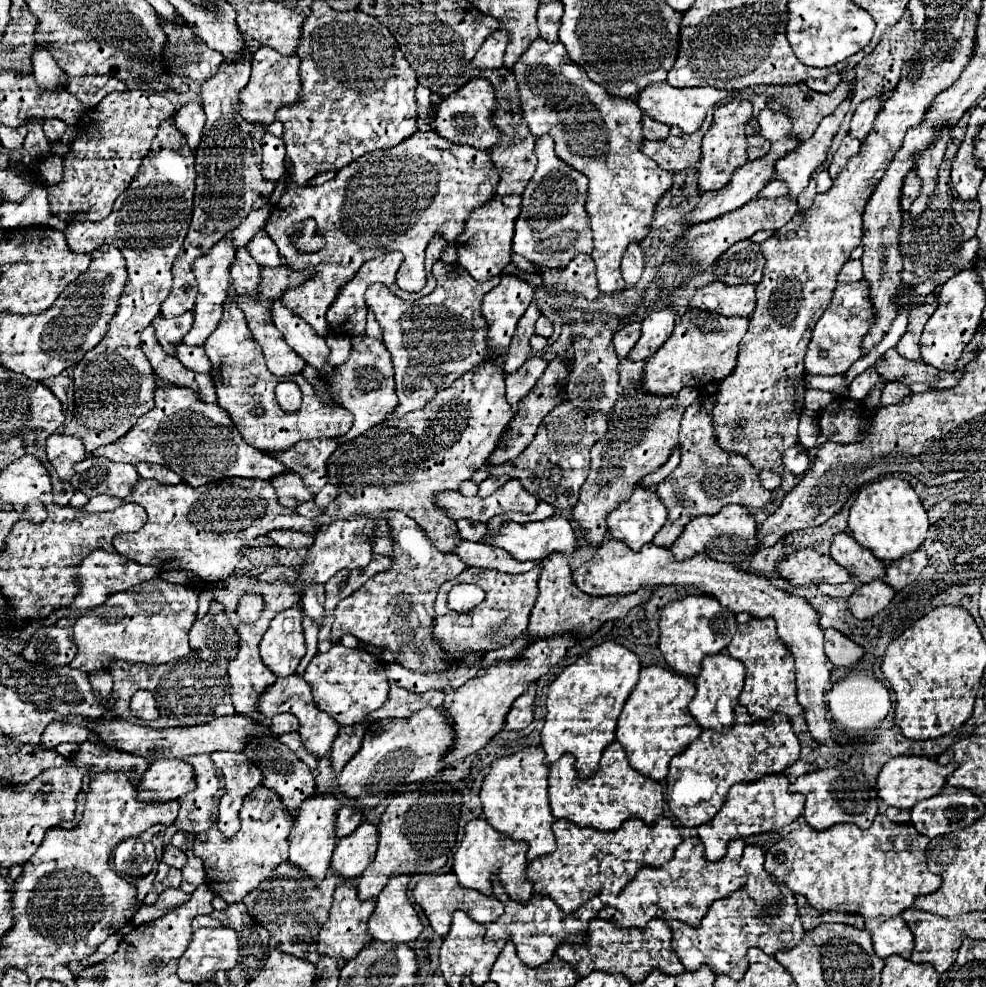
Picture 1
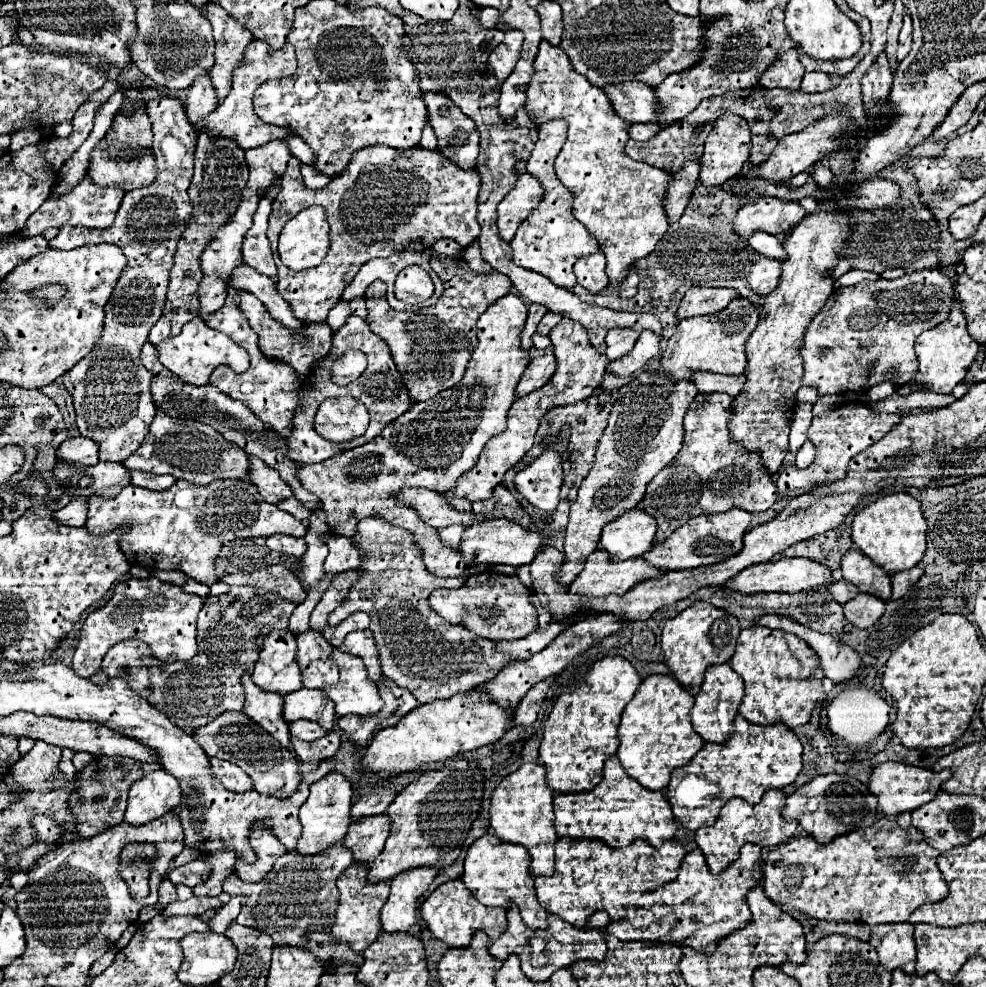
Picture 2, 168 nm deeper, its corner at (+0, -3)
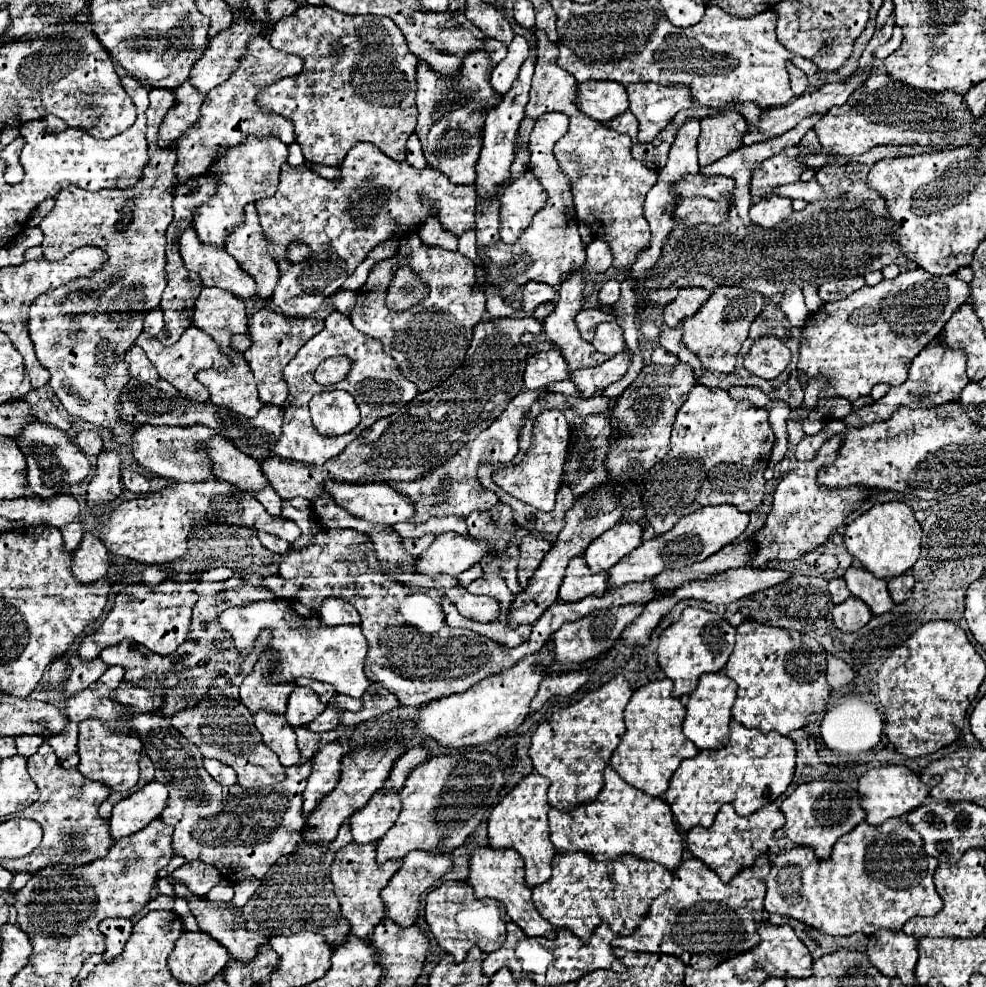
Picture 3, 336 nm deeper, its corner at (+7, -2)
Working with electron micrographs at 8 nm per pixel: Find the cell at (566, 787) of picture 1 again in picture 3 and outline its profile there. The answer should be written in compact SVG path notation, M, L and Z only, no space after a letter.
M605 769L605 785L597 799L573 813L549 811L551 841L559 853L587 853L597 861L615 859L619 855L635 855L645 861L655 861L669 871L677 871L683 855L683 839L671 815L671 807L659 799L641 793L625 783L617 771Z

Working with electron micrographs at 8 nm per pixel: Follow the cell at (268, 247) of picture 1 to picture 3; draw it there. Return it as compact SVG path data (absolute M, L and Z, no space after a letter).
M249 203L245 207L245 219L227 235L225 239L225 249L229 255L235 257L235 261L239 263L239 267L251 275L255 279L255 297L257 299L271 299L273 291L277 287L279 281L279 267L277 267L277 259L269 253L267 243L265 243L265 231L259 225L259 217L257 217L257 209L253 203Z

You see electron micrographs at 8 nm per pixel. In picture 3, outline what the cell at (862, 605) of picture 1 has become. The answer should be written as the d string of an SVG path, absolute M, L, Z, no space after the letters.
M849 597L845 603L833 607L833 625L843 633L859 631L871 621L871 617L873 615L869 613L869 607L857 597Z

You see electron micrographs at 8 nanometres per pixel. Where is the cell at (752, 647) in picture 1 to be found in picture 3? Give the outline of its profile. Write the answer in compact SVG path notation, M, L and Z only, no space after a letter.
M743 621L737 627L737 643L725 667L725 675L737 683L733 719L745 727L755 727L761 733L777 731L781 735L821 721L831 697L825 669L827 653L813 637L795 629Z

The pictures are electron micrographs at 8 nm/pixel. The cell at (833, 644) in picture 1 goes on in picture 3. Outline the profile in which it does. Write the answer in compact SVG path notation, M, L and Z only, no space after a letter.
M829 655L827 659L827 683L833 687L833 689L841 689L845 685L849 685L853 681L855 673L849 665L845 665L845 661Z

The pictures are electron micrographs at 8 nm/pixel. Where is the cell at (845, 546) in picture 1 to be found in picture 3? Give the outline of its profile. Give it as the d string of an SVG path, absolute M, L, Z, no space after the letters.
M851 567L845 573L845 581L847 581L849 591L857 599L867 603L867 607L871 609L871 613L875 617L883 615L883 613L889 613L895 607L893 599L889 597L887 581L885 579L877 579L873 573L869 573L865 569Z

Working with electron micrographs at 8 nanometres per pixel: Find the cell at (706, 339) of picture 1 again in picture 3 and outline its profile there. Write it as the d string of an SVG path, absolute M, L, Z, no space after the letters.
M719 287L711 297L701 305L701 309L683 321L683 343L697 353L701 363L719 373L731 373L735 369L737 353L747 339L749 327L755 317L761 313L765 297L759 291L749 291L741 287Z

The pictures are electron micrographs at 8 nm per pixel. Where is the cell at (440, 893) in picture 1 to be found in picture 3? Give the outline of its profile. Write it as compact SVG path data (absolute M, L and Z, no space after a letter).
M445 881L441 887L433 889L427 895L425 919L439 947L445 953L453 955L457 963L465 959L473 945L477 945L485 953L493 953L501 949L505 943L505 921L501 905L495 901L479 901L467 883Z

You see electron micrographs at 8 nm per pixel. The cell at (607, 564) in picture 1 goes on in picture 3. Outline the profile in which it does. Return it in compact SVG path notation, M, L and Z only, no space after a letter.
M583 557L571 559L565 571L565 579L559 587L559 599L569 603L569 601L581 601L589 595L601 597L607 591L607 573L589 573L589 567L585 565Z

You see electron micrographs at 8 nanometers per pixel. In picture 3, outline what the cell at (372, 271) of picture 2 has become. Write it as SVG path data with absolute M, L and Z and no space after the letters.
M399 267L395 271L393 283L387 291L387 303L393 311L409 309L417 303L417 299L423 299L427 295L427 287L419 281L417 275L409 267Z

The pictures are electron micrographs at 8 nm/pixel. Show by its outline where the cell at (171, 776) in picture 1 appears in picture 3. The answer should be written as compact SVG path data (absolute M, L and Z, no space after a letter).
M151 781L143 789L135 791L127 799L119 801L109 817L109 833L113 839L129 837L141 831L149 821L157 819L165 807L167 789L165 785Z

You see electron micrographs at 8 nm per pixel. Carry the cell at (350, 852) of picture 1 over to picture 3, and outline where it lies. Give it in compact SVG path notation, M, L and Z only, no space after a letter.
M385 789L375 793L369 799L369 803L349 819L353 841L355 843L379 841L393 827L399 811L401 811L399 791Z

